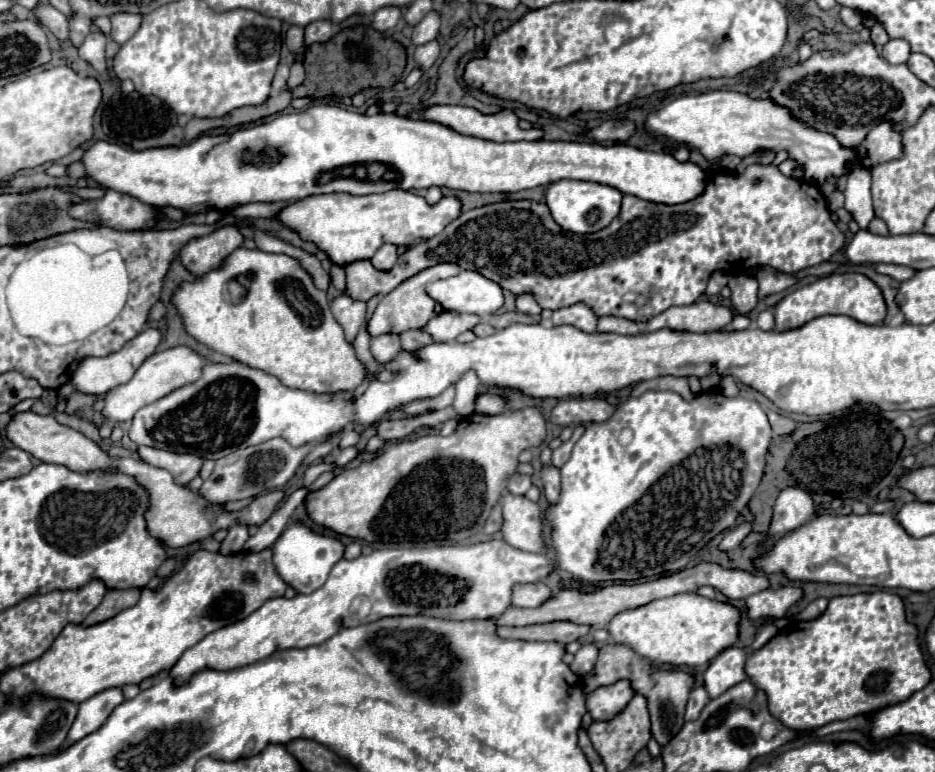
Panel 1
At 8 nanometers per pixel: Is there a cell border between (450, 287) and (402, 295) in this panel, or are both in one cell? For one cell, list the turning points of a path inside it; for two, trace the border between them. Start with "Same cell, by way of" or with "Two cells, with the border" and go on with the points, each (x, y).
Two cells, with the border (436, 303), (427, 294), (425, 288), (430, 283), (457, 276), (462, 270)

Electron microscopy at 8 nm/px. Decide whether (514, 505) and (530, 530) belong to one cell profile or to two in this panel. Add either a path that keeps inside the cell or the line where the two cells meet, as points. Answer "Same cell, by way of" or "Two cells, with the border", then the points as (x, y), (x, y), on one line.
Same cell, by way of (522, 519)

